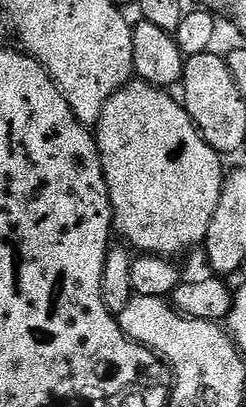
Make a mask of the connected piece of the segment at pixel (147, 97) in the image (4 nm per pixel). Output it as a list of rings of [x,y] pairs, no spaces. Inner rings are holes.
[[[128,81],[105,103],[93,136],[99,147],[103,178],[107,181],[114,232],[118,236],[120,233],[124,237],[120,238],[140,254],[175,259],[178,253],[187,253],[194,245],[202,246],[206,242],[209,223],[213,223],[221,199],[225,168],[224,158],[203,141],[187,108],[167,93],[170,92],[166,88],[147,81]]]

